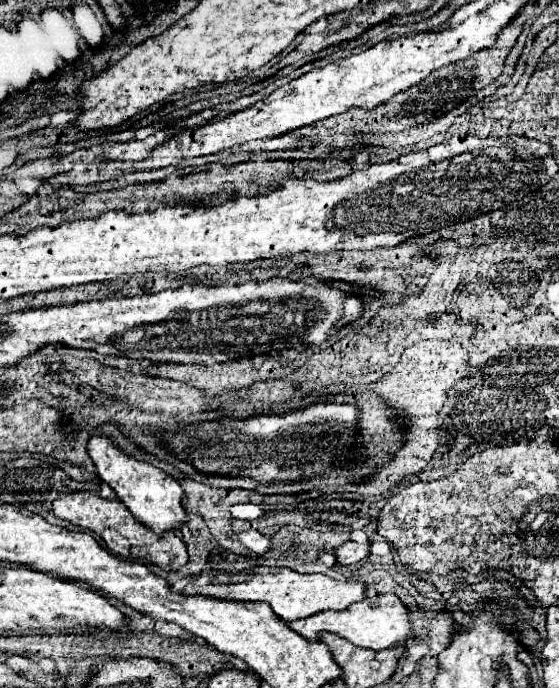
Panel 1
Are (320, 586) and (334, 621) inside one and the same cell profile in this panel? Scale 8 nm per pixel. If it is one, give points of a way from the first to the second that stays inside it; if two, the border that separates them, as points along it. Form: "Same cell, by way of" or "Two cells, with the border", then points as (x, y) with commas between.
Two cells, with the border (288, 623), (327, 610), (344, 610), (351, 604), (366, 598)

